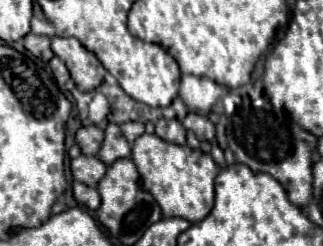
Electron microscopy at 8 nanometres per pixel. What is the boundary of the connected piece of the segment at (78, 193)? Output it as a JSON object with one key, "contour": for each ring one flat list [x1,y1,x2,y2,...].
{"contour":[[74,182,74,198,86,206,88,210,98,210,100,206,100,194,96,188,90,188,90,186,84,186,80,182]]}

